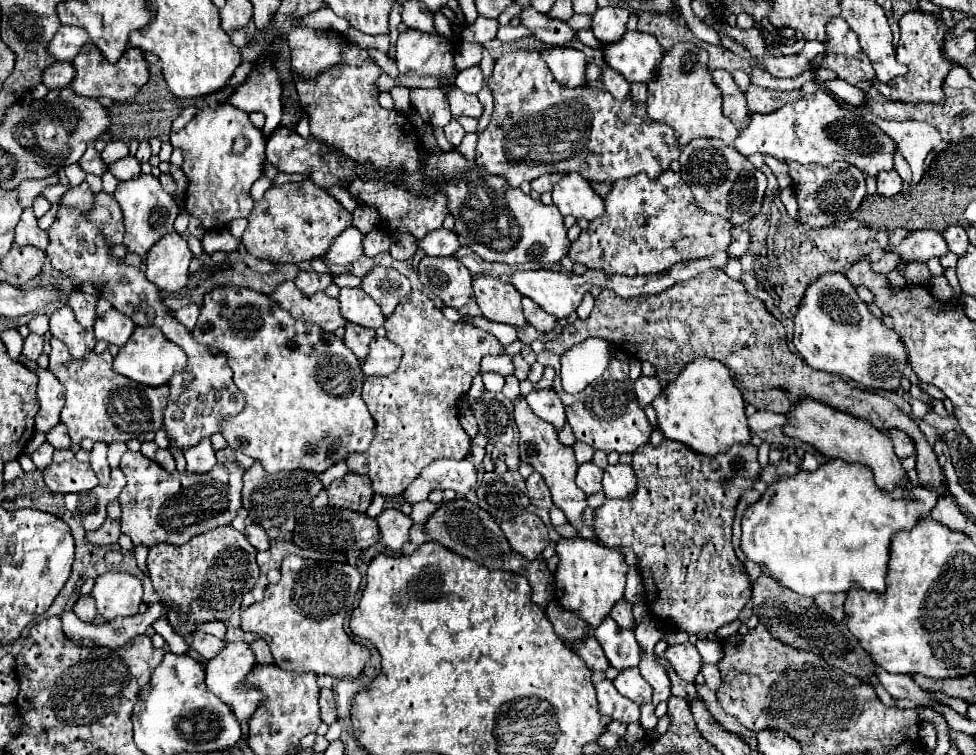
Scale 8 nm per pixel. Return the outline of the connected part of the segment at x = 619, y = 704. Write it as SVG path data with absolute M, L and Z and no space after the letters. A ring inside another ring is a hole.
M603 679L595 687L597 687L599 711L603 715L609 715L611 719L621 721L621 723L637 723L639 721L639 705L623 695L619 695L619 691L613 687L611 681Z

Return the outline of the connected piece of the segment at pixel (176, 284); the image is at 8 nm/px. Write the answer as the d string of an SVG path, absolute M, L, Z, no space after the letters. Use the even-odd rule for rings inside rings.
M169 233L159 239L147 253L147 279L167 293L181 291L189 281L189 263L193 253L179 233Z

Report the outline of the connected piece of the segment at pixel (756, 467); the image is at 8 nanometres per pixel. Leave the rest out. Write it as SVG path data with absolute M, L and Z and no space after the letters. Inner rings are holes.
M665 439L659 447L653 447L651 443L637 447L631 465L637 477L637 491L629 495L629 499L605 499L605 503L595 509L593 531L597 539L615 551L619 547L635 551L649 615L653 615L661 627L697 635L717 631L721 625L731 623L751 595L749 577L743 573L731 545L731 525L741 493L753 487L753 479L761 471L757 447L751 443L739 443L725 453L709 457L679 441Z

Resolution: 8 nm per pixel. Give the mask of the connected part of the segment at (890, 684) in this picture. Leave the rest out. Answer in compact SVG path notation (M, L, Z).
M881 667L875 669L875 675L879 677L881 685L891 693L891 697L895 697L895 699L909 699L917 705L929 705L929 703L943 705L937 699L929 699L929 693L923 691L921 687L917 687L913 683L911 675L891 675L887 671L881 671Z

